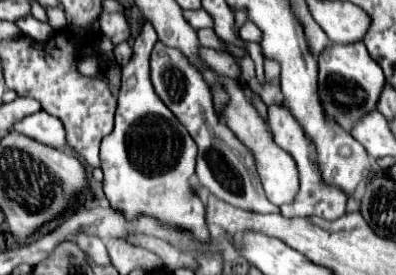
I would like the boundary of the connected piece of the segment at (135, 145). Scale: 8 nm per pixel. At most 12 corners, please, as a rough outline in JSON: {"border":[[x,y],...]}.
{"border":[[151,23],[123,67],[103,191],[213,243],[193,195],[197,147],[153,91]]}

